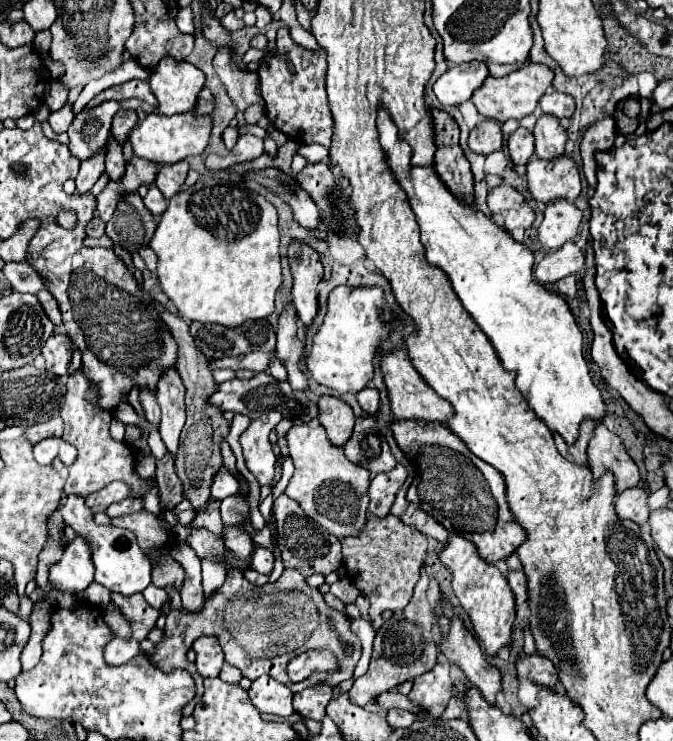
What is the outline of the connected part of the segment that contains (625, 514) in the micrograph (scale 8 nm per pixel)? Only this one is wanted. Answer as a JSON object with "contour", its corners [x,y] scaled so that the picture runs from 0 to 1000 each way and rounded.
{"contour":[[[944,656],[944,659],[932,659],[929,664],[923,664],[914,675],[914,688],[920,699],[941,702],[947,707],[958,707],[964,696],[961,667],[964,664],[958,661],[958,656]]]}

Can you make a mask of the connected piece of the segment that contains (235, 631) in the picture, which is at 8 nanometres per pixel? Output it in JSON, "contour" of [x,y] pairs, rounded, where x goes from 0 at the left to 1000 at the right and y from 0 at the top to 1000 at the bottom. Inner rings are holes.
{"contour":[[[349,767],[343,777],[334,783],[334,791],[322,799],[316,810],[305,812],[305,823],[299,829],[281,829],[278,823],[257,823],[248,829],[248,842],[242,850],[242,866],[230,869],[227,883],[221,885],[224,896],[242,907],[254,904],[278,904],[290,923],[293,939],[272,955],[272,966],[284,966],[290,950],[302,937],[302,915],[293,907],[288,895],[278,891],[278,877],[296,858],[322,858],[334,883],[340,885],[340,896],[352,899],[364,915],[379,918],[391,910],[406,912],[409,918],[426,923],[435,934],[447,934],[456,926],[489,923],[501,926],[510,918],[525,912],[525,904],[536,888],[536,864],[522,850],[522,837],[507,826],[489,821],[474,796],[465,796],[453,788],[453,780],[444,769],[423,769],[415,780],[415,794],[382,794],[370,788],[361,775]],[[513,869],[522,874],[522,883],[513,880]],[[453,877],[495,877],[501,885],[504,904],[495,910],[467,907],[459,915],[438,923],[426,912],[426,893],[453,880]]]}

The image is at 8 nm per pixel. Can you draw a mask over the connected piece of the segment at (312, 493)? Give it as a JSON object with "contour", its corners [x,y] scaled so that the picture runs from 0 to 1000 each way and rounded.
{"contour":[[[474,570],[435,572],[423,591],[429,599],[429,615],[438,629],[423,667],[495,723],[527,723],[527,718],[533,718],[545,702],[545,659],[551,650],[548,637],[530,626],[522,626],[513,618],[510,605],[489,599],[483,578]]]}

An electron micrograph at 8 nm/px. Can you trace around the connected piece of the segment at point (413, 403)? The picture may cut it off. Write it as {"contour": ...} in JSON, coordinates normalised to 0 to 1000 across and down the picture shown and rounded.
{"contour":[[[590,470],[587,475],[578,475],[572,480],[566,480],[563,486],[566,491],[566,499],[569,499],[569,513],[572,513],[572,521],[575,521],[575,532],[578,532],[578,540],[581,540],[581,556],[590,567],[602,564],[602,567],[632,567],[632,570],[658,570],[664,564],[670,564],[670,545],[664,540],[658,540],[655,534],[649,534],[634,518],[632,513],[623,507],[623,502],[614,499],[611,489],[608,489],[608,480],[602,472]]]}

